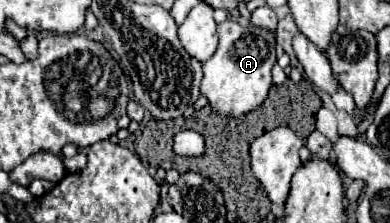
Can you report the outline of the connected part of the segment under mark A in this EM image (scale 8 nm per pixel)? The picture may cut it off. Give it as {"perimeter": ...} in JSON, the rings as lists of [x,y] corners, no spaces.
{"perimeter":[[[225,20],[217,24],[219,48],[203,62],[201,94],[207,96],[213,110],[225,116],[241,116],[263,104],[271,88],[271,68],[275,64],[275,34],[259,26],[241,26],[239,22]]]}

